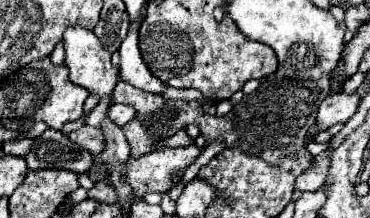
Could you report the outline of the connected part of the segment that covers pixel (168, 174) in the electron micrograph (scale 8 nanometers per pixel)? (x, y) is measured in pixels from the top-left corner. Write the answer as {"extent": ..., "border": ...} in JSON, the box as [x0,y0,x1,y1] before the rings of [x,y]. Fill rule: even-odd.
{"extent":[127,144,203,200],"border":[[[191,144],[187,148],[163,148],[155,150],[139,160],[127,162],[127,182],[133,188],[135,200],[143,200],[151,192],[169,192],[173,178],[183,174],[203,152],[203,148]]]}

